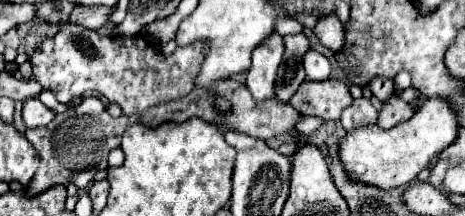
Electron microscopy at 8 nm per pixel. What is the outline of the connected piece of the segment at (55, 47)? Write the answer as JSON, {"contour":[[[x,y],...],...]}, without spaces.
{"contour":[[[66,22],[60,24],[60,32],[54,38],[42,42],[30,62],[34,78],[62,104],[84,92],[98,92],[110,102],[120,104],[124,114],[138,114],[148,106],[182,98],[188,90],[194,90],[194,78],[200,72],[204,50],[204,44],[178,46],[172,56],[164,58],[144,36],[102,38],[94,30]]]}

